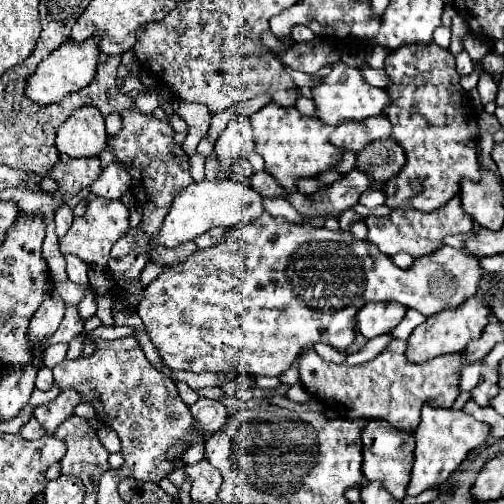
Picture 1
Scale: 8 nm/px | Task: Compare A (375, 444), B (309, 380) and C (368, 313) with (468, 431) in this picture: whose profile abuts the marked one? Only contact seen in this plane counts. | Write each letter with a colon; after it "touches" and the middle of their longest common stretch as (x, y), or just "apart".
A: touches (413, 463)
B: touches (432, 406)
C: apart

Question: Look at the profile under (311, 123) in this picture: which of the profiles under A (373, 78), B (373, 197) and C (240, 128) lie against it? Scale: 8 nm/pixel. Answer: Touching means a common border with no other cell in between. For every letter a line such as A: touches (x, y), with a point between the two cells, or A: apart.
A: apart
B: apart
C: touches (253, 133)

